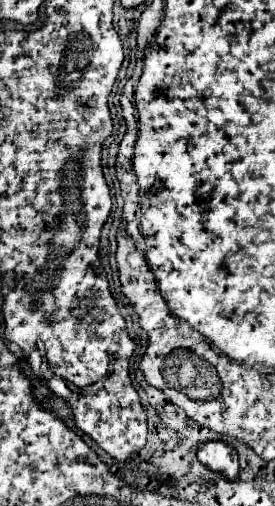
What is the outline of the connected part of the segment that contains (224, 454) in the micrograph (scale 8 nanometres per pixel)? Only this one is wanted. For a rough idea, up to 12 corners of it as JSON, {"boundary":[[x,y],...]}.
{"boundary":[[206,441],[198,461],[228,479],[240,471],[236,449],[224,441]]}

